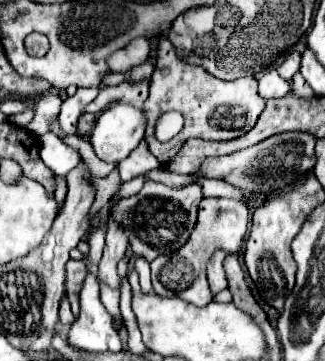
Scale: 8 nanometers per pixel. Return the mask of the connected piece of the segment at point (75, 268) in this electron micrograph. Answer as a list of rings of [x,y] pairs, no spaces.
[[[74,259],[68,261],[68,265],[66,265],[66,293],[72,303],[74,315],[78,315],[78,293],[80,293],[86,273],[88,273],[88,269],[86,269],[84,261],[74,261]]]

